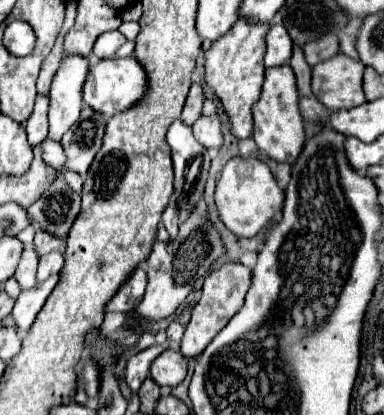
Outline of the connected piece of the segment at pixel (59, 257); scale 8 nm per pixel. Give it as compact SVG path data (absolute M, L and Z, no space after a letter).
M52 251L48 255L42 255L40 257L40 263L38 263L38 281L44 281L48 279L52 273L58 273L64 265L64 255L60 251Z

